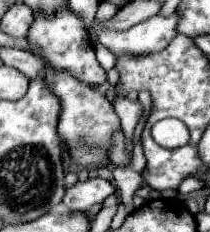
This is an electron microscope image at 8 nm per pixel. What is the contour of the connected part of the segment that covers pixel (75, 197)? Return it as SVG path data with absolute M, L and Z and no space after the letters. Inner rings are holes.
M87 179L83 183L75 183L65 191L63 203L69 211L87 211L97 203L103 203L109 195L115 195L113 183L105 179Z

